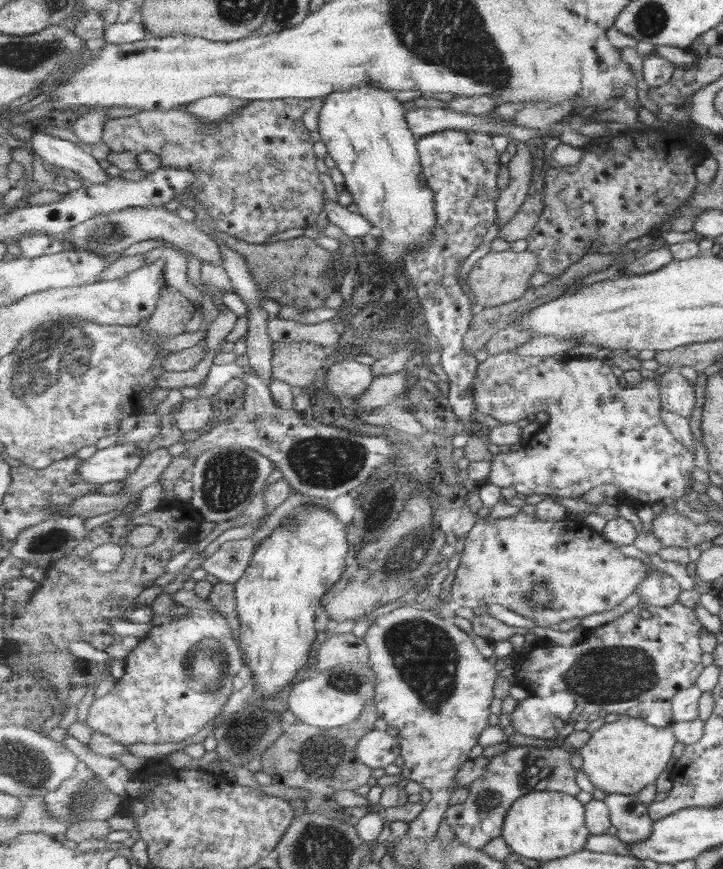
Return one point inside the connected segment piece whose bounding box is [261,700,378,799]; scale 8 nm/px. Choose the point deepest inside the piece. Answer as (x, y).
(322, 760)

